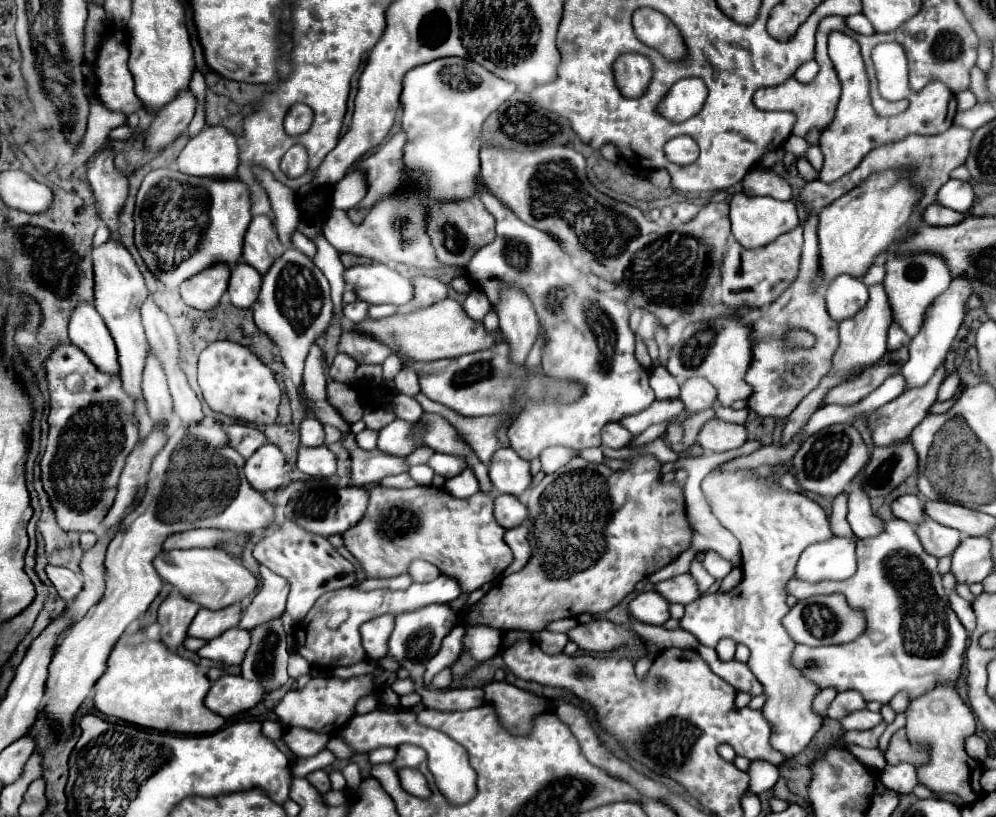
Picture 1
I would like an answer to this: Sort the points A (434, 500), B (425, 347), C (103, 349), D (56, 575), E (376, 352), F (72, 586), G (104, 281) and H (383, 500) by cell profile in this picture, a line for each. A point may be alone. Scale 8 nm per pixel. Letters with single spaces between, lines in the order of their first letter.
A H
B
C
D F
E
G

